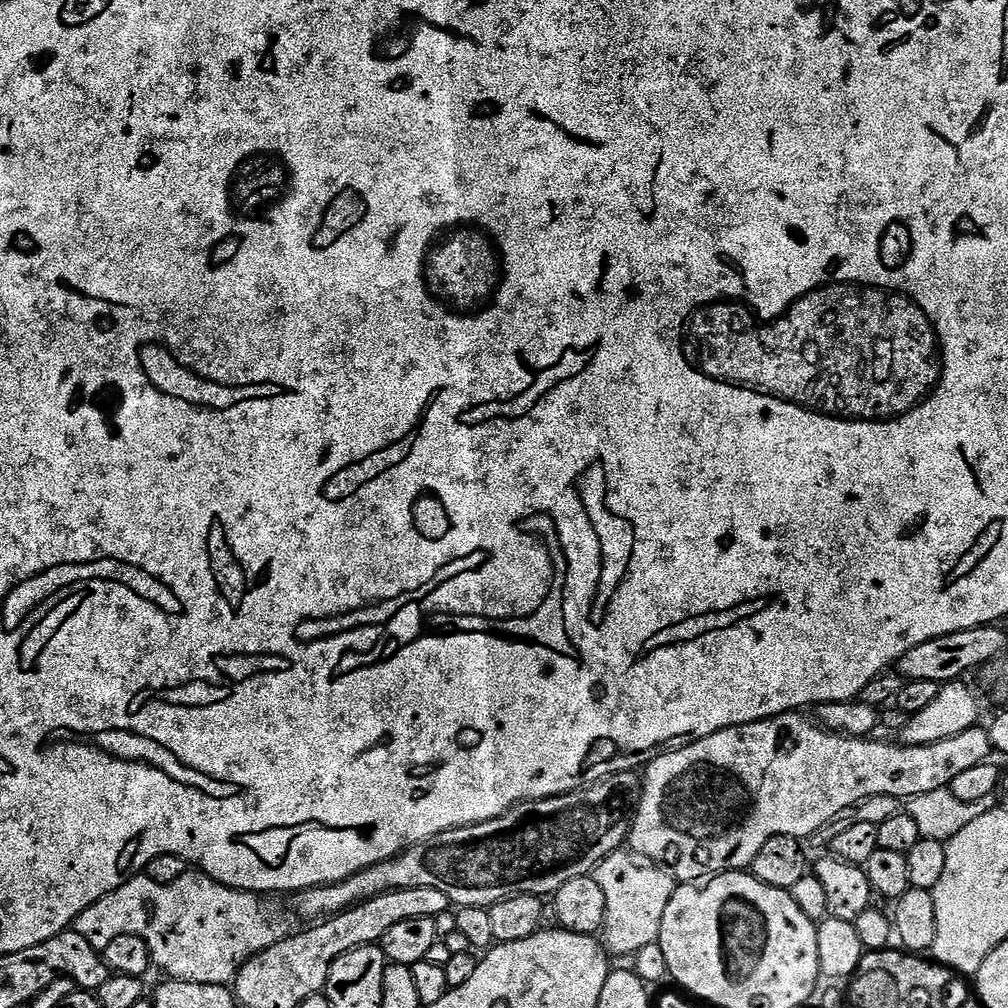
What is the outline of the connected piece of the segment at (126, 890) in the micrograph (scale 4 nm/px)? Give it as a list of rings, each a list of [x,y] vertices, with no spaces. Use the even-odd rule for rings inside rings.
[[[190,870],[178,878],[173,884],[154,882],[147,878],[127,880],[118,890],[106,894],[106,898],[98,898],[94,906],[82,910],[78,914],[74,931],[82,934],[90,946],[102,950],[114,942],[114,938],[122,938],[122,934],[134,934],[146,942],[153,965],[161,968],[165,977],[174,980],[185,980],[195,984],[231,985],[236,979],[238,970],[250,958],[254,958],[262,950],[274,946],[291,936],[294,931],[294,916],[287,907],[279,908],[271,904],[271,899],[261,898],[255,892],[243,892],[225,884],[219,884],[214,878],[199,870]]]

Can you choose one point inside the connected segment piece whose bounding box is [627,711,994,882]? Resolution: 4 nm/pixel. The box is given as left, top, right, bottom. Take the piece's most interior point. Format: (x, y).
(708, 808)

